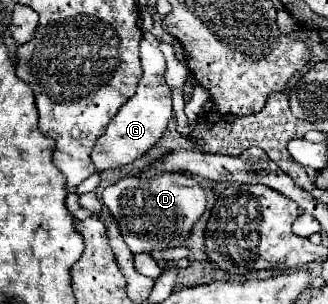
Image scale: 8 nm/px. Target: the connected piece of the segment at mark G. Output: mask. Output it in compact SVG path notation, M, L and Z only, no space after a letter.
M153 42L141 46L141 66L143 66L143 76L137 84L135 96L121 106L117 116L107 126L107 132L97 140L93 148L91 158L97 172L115 170L139 160L161 138L173 116L173 96L163 96L161 74L157 80L157 72L153 72Z

